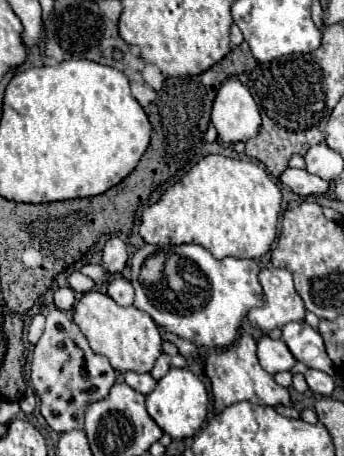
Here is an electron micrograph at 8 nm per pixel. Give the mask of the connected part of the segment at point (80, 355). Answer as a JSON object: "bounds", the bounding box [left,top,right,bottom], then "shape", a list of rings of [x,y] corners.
{"bounds":[31,310,117,432],"shape":[[[63,310],[47,314],[45,332],[35,344],[31,360],[31,384],[41,400],[41,414],[55,432],[83,430],[83,414],[91,400],[109,394],[117,376],[105,356],[93,354],[85,336]]]}

